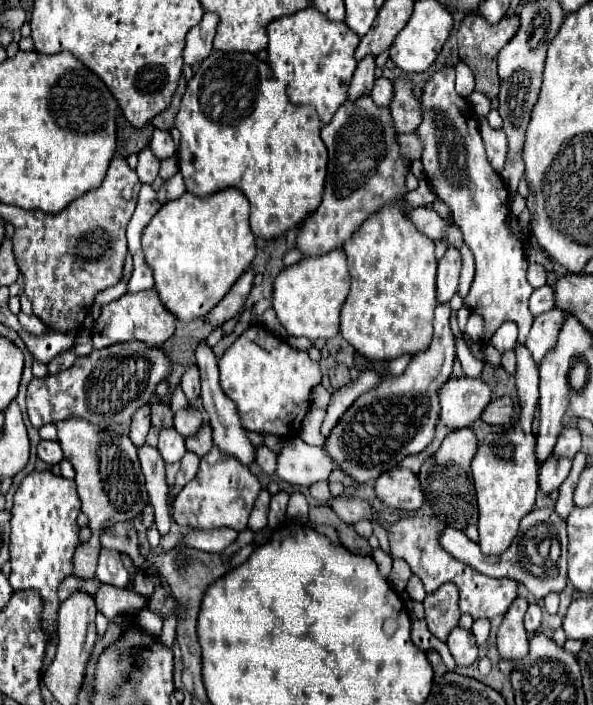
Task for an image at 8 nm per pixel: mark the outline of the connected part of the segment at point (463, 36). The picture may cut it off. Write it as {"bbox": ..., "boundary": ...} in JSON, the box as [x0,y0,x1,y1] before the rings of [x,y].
{"bbox":[457,14,519,100],"boundary":[[[469,14],[461,20],[459,30],[457,30],[457,40],[459,40],[459,58],[473,70],[475,74],[475,90],[485,94],[489,100],[493,100],[499,92],[499,76],[497,76],[497,54],[501,46],[505,46],[513,34],[519,28],[519,18],[503,18],[499,24],[489,24],[483,16],[479,14]]]}

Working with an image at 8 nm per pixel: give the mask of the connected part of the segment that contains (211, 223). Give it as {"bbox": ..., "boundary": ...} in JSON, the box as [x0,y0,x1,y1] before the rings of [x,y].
{"bbox":[141,188,255,322],"boundary":[[[237,188],[217,190],[217,194],[209,194],[205,198],[185,192],[181,198],[169,200],[157,210],[151,222],[143,228],[141,244],[145,262],[153,270],[155,290],[159,292],[163,306],[183,322],[203,320],[209,310],[213,310],[213,306],[225,298],[225,294],[255,258],[255,236],[249,228],[249,200]]]}

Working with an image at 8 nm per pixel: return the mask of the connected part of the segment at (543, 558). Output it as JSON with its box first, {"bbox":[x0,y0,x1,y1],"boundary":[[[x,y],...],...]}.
{"bbox":[439,508,567,598],"boundary":[[[535,508],[531,510],[519,526],[519,534],[513,538],[511,546],[501,556],[485,556],[479,546],[471,542],[461,530],[445,526],[439,534],[439,542],[443,550],[447,550],[453,558],[473,566],[481,574],[493,578],[515,578],[535,596],[545,598],[549,592],[561,592],[567,582],[567,530],[565,522],[551,508]]]}

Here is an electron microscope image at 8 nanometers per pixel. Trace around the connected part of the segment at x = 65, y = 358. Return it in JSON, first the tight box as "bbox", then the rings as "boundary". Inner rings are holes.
{"bbox":[47,348,77,374],"boundary":[[[73,348],[63,350],[61,354],[57,354],[57,358],[53,358],[53,362],[49,362],[49,364],[47,364],[49,374],[57,374],[57,372],[61,372],[61,370],[71,368],[71,366],[73,366],[73,362],[75,362],[75,358],[77,358],[77,354],[75,354],[75,350],[73,350]]]}

